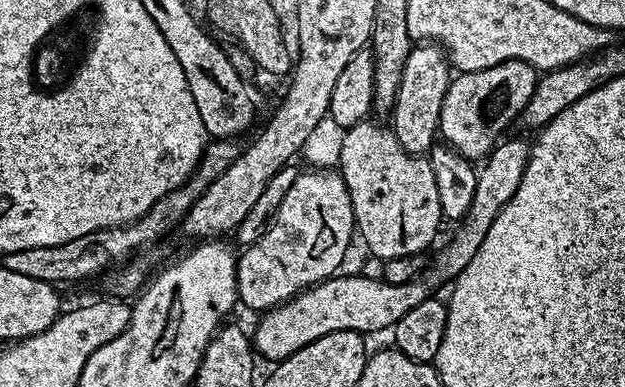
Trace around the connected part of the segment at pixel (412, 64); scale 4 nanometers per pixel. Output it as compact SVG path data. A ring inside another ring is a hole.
M417 44L410 50L407 62L403 64L403 76L399 80L397 99L391 111L391 129L393 135L403 144L408 154L428 155L432 151L439 138L441 129L441 109L443 108L443 96L447 92L451 81L451 67L441 49L436 44Z

